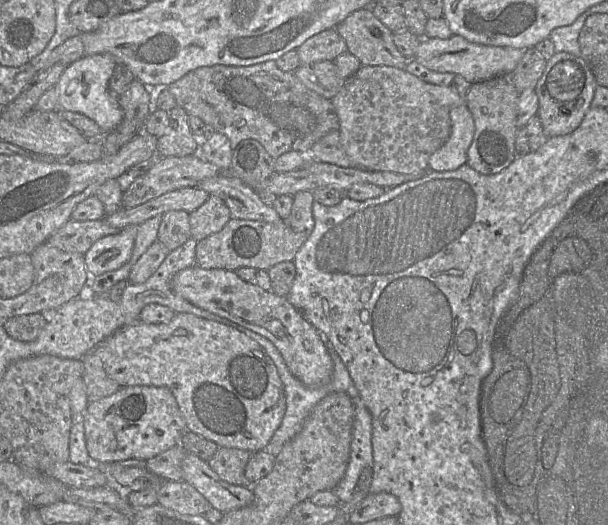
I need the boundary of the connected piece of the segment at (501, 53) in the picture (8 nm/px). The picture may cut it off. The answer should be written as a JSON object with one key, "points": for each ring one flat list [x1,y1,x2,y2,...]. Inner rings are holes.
{"points":[[453,35,447,39,421,38,413,59,432,71,461,75,472,84,502,74,510,74,522,59,525,50,481,45,470,42,462,36]]}

